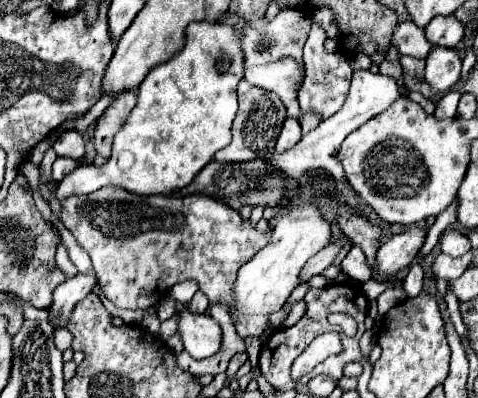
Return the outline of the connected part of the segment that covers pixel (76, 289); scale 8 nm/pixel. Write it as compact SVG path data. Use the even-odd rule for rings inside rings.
M90 270L88 274L66 278L66 282L62 282L54 290L54 302L48 308L48 322L52 324L54 330L64 328L70 322L76 304L90 294L94 284L96 284L96 276L94 270Z

